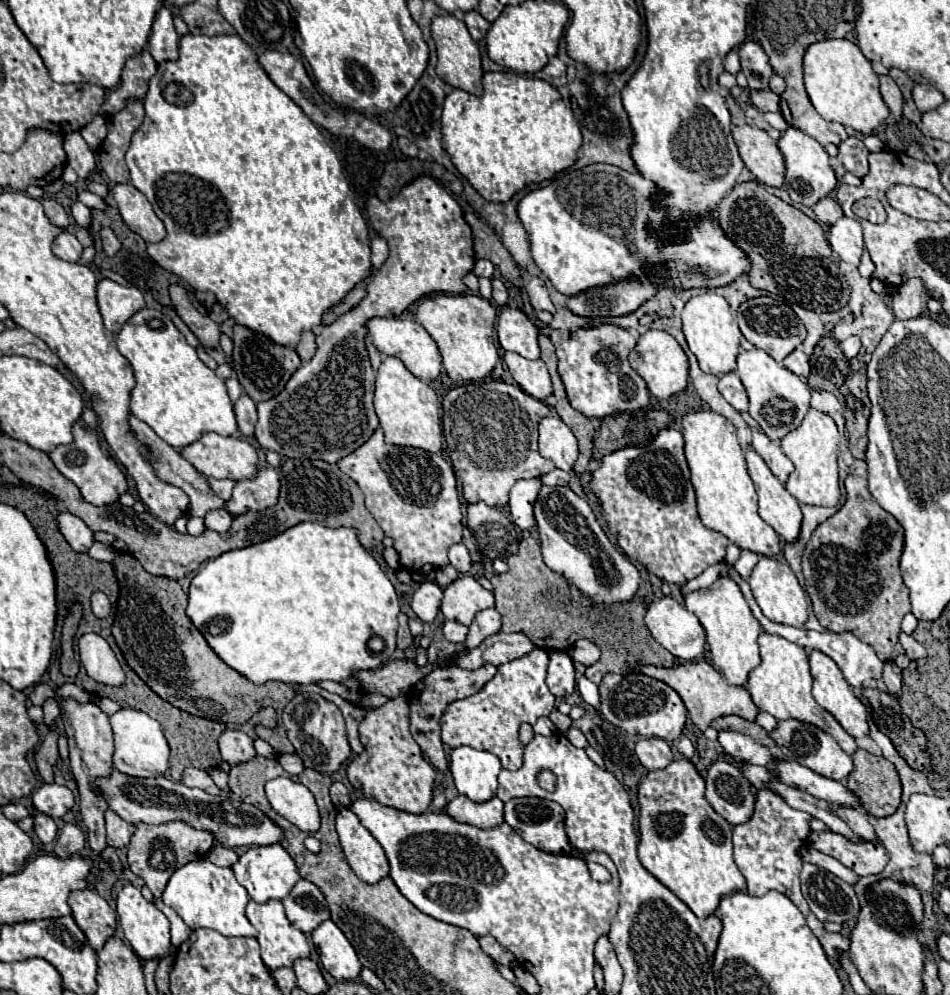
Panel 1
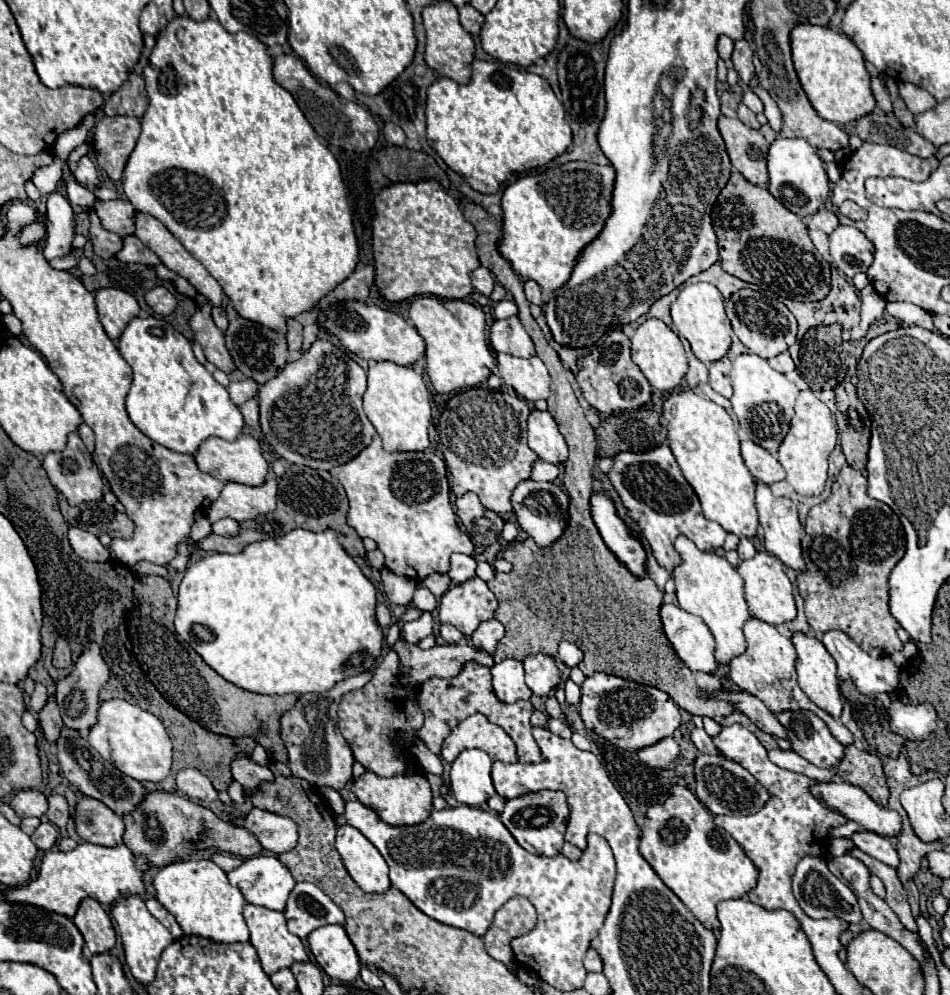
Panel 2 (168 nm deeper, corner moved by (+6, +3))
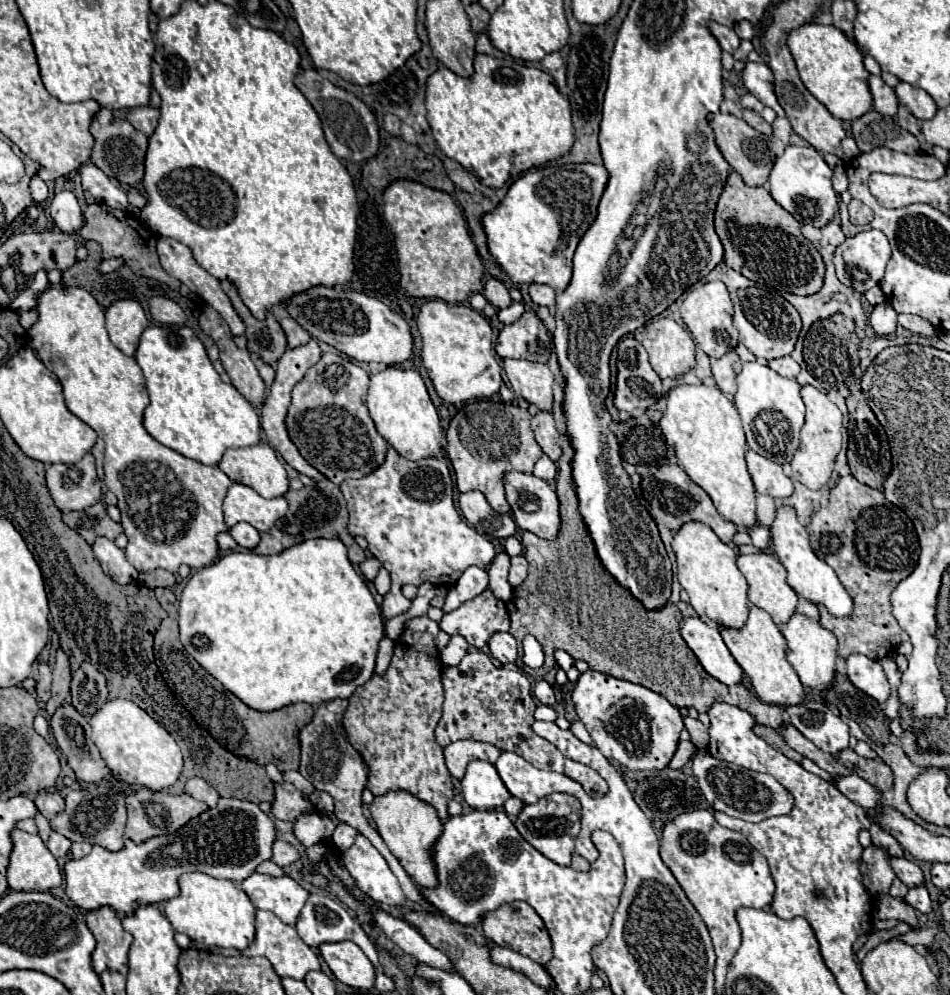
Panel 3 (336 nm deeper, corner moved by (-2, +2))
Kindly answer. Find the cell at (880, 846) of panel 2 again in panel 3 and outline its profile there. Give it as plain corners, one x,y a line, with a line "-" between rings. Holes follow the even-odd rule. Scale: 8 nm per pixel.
888,857
888,861
890,861
890,867
894,869
896,877
902,883
906,883
908,887
914,887
914,885
924,883
924,877
922,877
920,867
916,867
912,861
908,861
904,857

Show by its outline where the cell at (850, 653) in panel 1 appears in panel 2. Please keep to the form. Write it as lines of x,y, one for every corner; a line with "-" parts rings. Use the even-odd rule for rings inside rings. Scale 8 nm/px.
838,630
826,632
822,636
822,642
824,642
826,650
832,654
832,658
836,660
838,678
844,680
844,682
852,682
860,694
878,694
878,692
888,692
890,694
898,686
898,674
900,674
900,670
890,662
888,656
884,656
884,658
872,658
872,656
868,656
846,634
842,634

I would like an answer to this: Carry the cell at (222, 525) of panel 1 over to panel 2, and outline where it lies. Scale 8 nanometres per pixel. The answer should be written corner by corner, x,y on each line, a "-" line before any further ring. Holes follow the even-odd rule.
222,518
212,524
212,530
218,536
238,536
238,522
232,518

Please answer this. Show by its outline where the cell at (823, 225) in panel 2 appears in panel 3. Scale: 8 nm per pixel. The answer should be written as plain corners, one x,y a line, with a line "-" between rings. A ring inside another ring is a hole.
830,221
826,227
821,228
822,238
820,244
822,246
826,245
840,245
844,241
844,233
840,229
840,225
836,221

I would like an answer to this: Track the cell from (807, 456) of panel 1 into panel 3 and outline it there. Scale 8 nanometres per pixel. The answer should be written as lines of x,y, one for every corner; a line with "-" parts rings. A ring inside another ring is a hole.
812,385
802,387
802,399
806,403
806,423
800,431
800,447
794,453
790,465
794,471
794,479
798,479
808,489
818,491
826,487
834,469
836,455
840,453
842,447
843,415
822,391
818,391

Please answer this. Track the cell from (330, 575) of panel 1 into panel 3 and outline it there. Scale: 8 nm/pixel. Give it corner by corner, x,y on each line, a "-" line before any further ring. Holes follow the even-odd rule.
306,539
280,551
278,555
256,555
252,551
232,551
220,557
216,563
202,567
198,573
190,577
182,595
180,595
180,641
184,649
212,675
216,677
228,691
232,691
238,699
242,699
248,707
258,711
274,711
286,707
296,701
304,701
310,705
330,701
330,699
348,699
356,687
364,685
374,675
376,651
378,643
384,637
384,619
380,607
376,605
364,577
352,567
348,561
344,543
340,539

